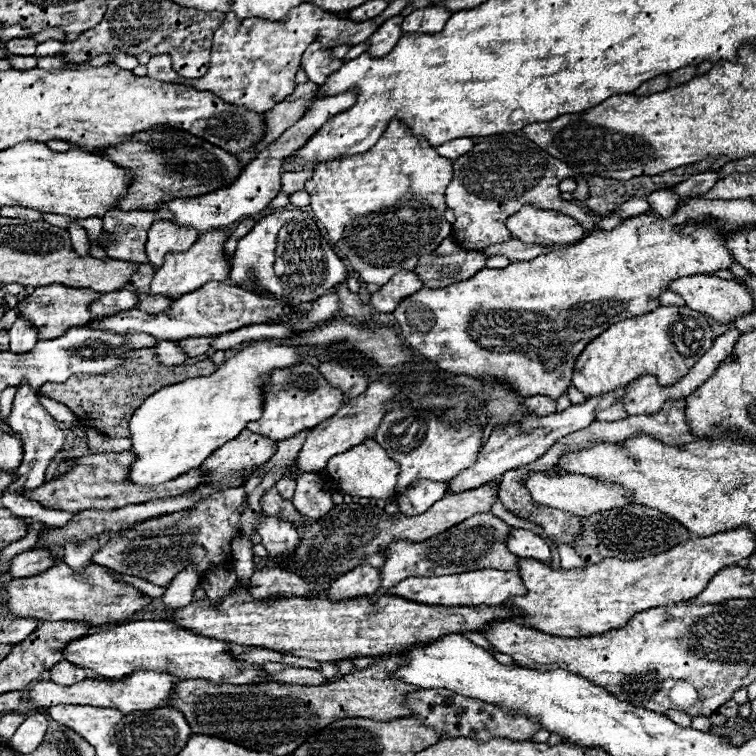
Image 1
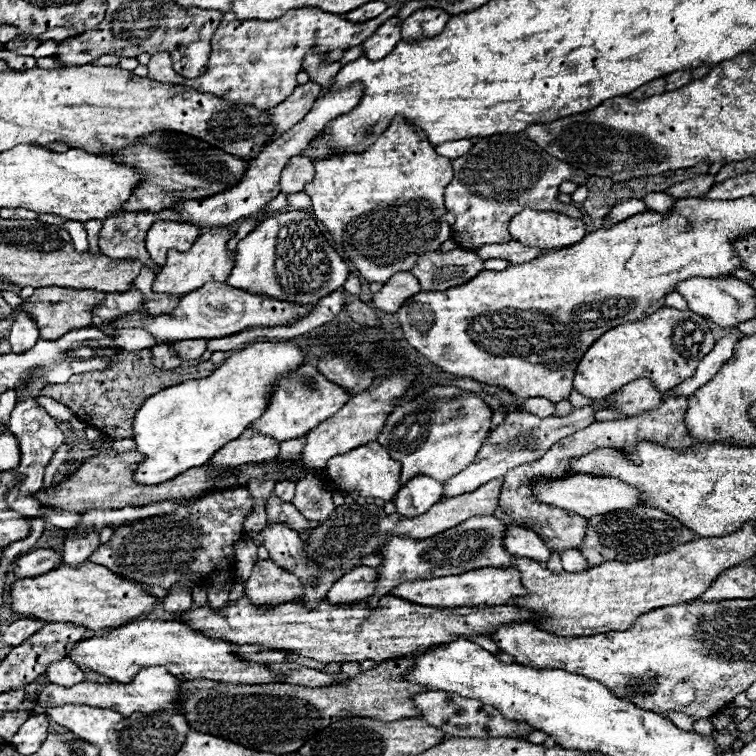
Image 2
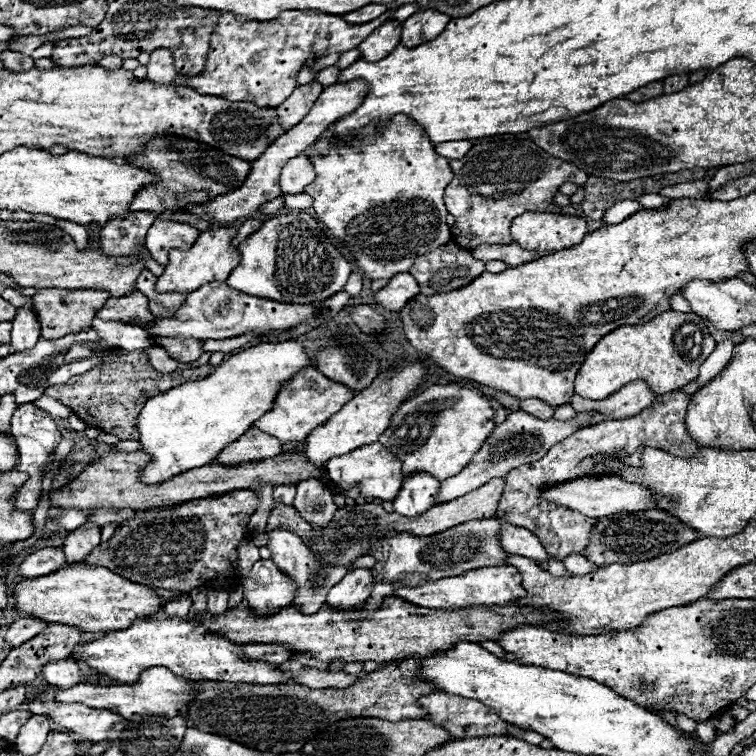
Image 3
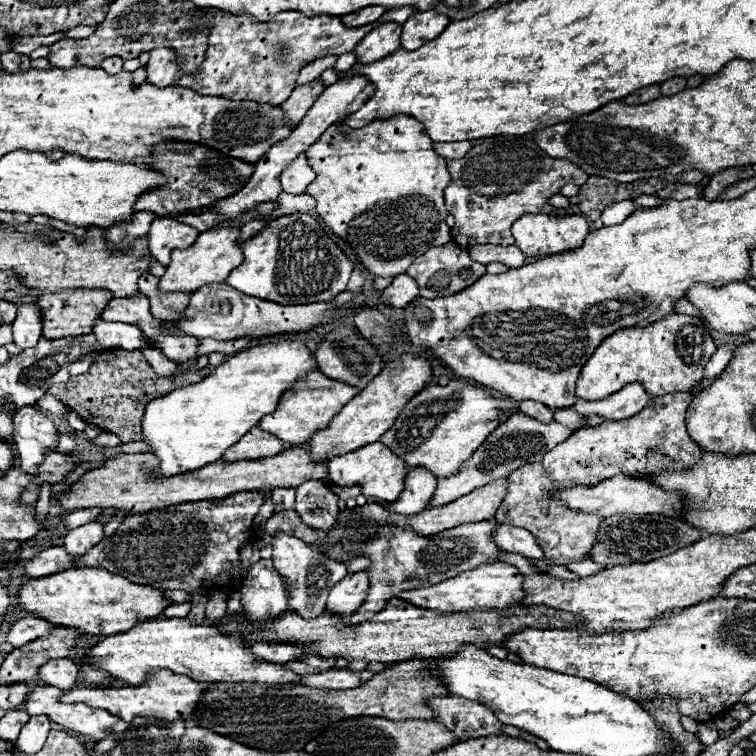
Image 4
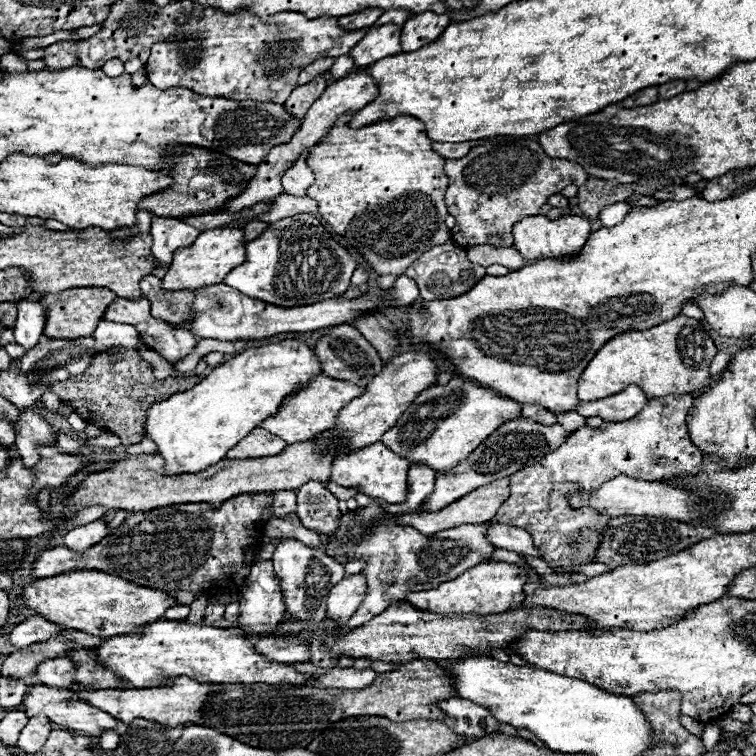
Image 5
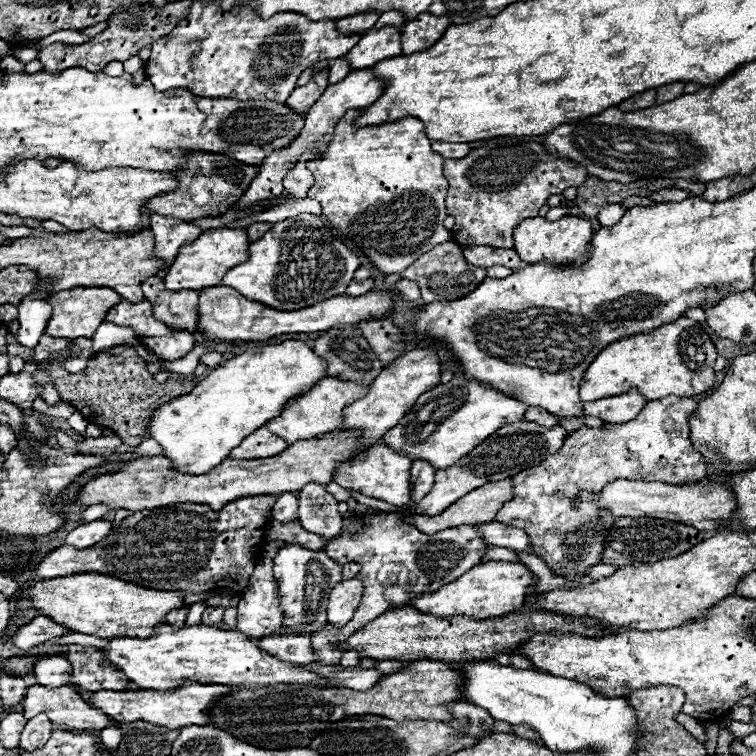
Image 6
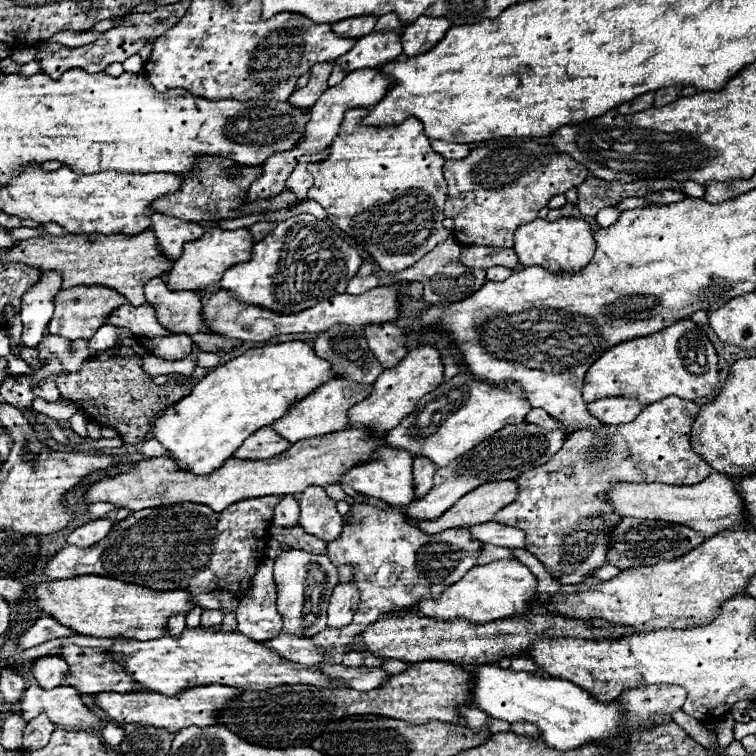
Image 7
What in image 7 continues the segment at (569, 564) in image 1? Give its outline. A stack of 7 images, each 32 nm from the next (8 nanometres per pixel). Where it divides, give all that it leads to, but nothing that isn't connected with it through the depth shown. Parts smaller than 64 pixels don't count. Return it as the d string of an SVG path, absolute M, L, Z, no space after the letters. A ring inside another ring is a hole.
M607 564L601 568L594 570L592 573L592 577L604 581L610 580L610 578L614 578L614 576L617 576L619 573L620 569L616 568L615 566Z

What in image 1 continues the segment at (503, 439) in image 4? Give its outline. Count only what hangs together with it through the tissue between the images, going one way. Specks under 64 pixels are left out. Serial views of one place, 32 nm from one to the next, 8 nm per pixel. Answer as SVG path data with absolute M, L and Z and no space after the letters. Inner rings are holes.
M626 386L622 388L614 388L612 392L606 392L602 396L588 396L582 404L572 404L570 408L562 410L562 412L554 412L552 416L526 416L520 420L520 426L506 426L504 430L494 430L490 434L490 438L484 442L478 460L474 466L466 468L464 472L460 472L458 476L454 476L448 482L448 494L456 494L456 492L464 492L464 490L472 490L478 488L482 484L488 484L492 480L502 478L504 472L530 464L534 460L538 460L548 448L552 448L552 444L556 444L556 440L560 440L562 436L568 436L580 428L586 428L588 424L594 422L594 416L612 406L614 402L620 400L620 396L624 396Z

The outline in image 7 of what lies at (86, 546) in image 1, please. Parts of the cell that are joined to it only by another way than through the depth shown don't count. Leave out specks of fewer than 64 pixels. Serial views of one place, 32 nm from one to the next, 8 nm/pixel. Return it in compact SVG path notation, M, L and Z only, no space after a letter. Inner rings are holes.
M92 520L80 528L76 528L72 534L68 534L66 542L68 544L74 544L78 548L86 548L86 546L92 546L96 542L100 542L108 532L112 530L112 522L110 520Z

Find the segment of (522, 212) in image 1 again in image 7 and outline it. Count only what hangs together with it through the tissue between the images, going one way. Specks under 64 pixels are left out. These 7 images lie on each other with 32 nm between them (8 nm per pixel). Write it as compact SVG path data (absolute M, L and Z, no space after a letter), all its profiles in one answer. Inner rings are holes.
M536 218L528 224L522 224L516 230L514 238L514 250L524 266L544 266L550 268L552 272L576 272L592 260L594 252L594 236L592 228L586 220L582 218L560 218L556 222L548 222L542 218Z

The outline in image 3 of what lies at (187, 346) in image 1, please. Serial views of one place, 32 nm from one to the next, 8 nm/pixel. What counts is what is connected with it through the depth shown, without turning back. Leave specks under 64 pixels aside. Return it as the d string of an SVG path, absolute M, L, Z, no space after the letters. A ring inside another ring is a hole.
M164 338L162 342L158 342L160 346L164 346L168 350L168 354L180 362L192 362L198 360L202 356L202 340L176 340L176 338Z

